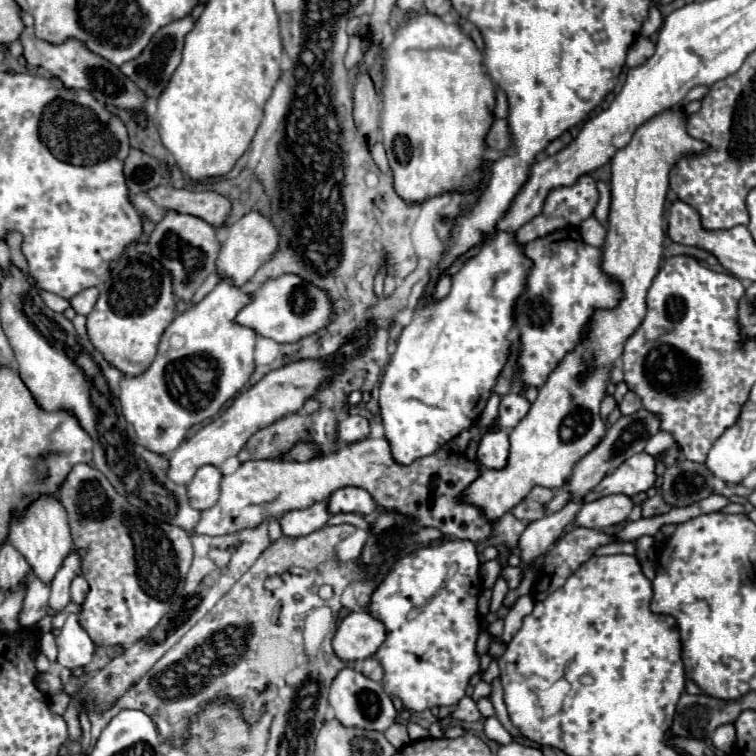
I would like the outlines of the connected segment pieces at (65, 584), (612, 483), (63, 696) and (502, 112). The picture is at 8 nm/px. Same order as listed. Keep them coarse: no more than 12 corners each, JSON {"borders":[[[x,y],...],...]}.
{"borders":[[[68,555],[56,573],[48,605],[62,611],[70,603],[70,583],[80,569],[80,555]],[[638,453],[606,475],[584,501],[632,497],[656,481],[652,455]],[[56,693],[50,707],[56,715],[62,715],[68,707],[70,695]],[[496,89],[494,117],[506,117],[508,101],[506,95]]]}

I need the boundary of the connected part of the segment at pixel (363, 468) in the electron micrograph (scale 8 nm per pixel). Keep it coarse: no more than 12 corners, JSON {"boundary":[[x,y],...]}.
{"boundary":[[488,427],[400,465],[388,439],[310,461],[228,459],[192,533],[228,535],[366,489],[416,527],[482,543],[462,501]]}

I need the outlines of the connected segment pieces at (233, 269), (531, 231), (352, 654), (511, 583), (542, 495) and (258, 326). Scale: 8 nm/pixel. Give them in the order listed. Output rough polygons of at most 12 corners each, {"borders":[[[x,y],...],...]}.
{"borders":[[[248,213],[220,235],[216,273],[236,287],[278,247],[272,221]],[[596,181],[552,189],[540,215],[516,231],[526,245],[594,215]],[[368,611],[348,613],[332,639],[344,663],[372,657],[386,637]],[[520,567],[502,569],[502,577],[514,591],[520,585]],[[534,487],[516,507],[514,517],[536,521],[554,497],[548,487]],[[282,275],[264,281],[234,321],[276,343],[326,327],[326,291]]]}

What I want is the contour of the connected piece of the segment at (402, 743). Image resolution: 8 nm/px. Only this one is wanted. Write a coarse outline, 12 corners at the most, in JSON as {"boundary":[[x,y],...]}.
{"boundary":[[394,723],[384,735],[396,749],[412,743],[406,725]]}

